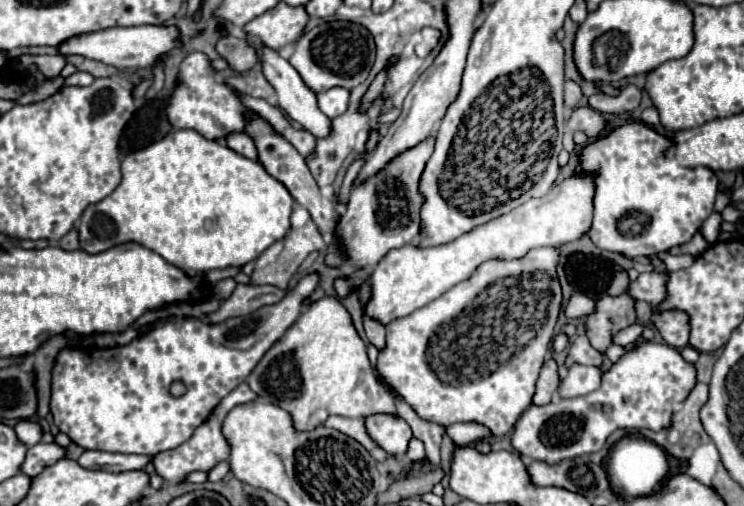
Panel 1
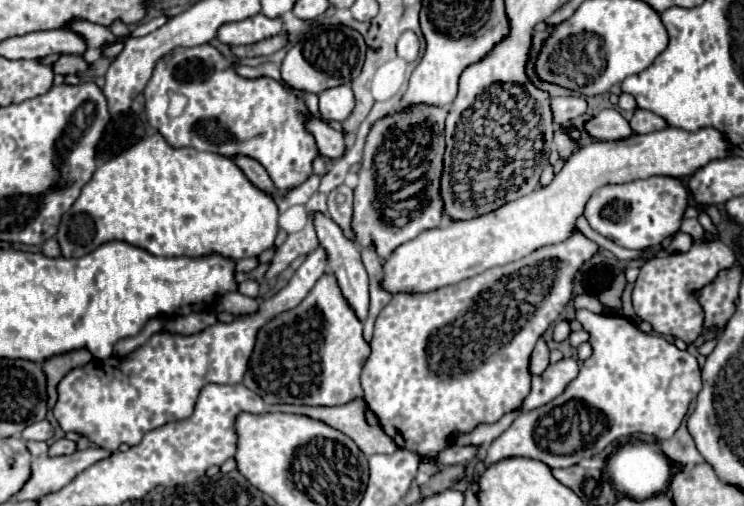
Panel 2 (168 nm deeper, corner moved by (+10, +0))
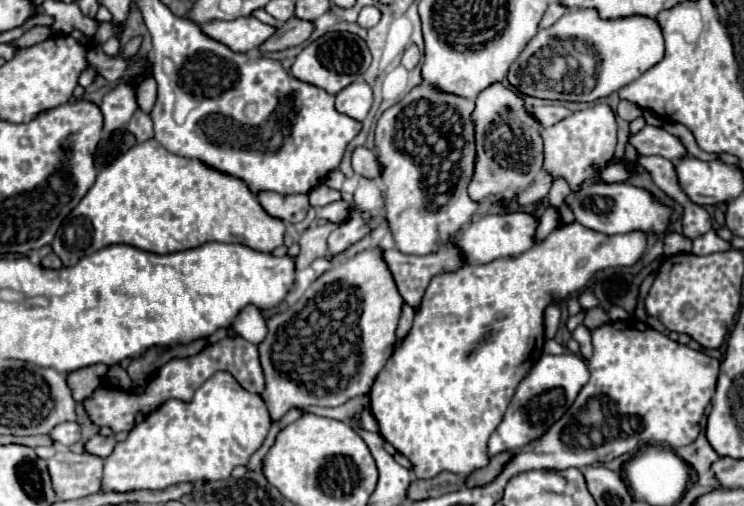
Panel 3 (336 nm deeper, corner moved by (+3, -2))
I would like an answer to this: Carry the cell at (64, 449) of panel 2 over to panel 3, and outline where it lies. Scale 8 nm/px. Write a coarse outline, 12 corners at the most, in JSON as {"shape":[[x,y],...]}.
{"shape":[[93,436],[85,444],[85,452],[107,458],[115,436]]}

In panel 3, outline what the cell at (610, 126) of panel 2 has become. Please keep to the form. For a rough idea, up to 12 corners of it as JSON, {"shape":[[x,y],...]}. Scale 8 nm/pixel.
{"shape":[[649,126],[629,134],[641,154],[673,162],[687,154],[663,128]]}

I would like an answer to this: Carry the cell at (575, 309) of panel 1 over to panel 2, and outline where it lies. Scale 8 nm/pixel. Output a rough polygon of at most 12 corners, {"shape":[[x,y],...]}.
{"shape":[[588,294],[574,298],[574,308],[602,314],[604,306]]}

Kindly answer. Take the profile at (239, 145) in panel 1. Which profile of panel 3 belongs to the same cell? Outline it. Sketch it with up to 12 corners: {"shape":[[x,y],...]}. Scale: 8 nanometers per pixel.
{"shape":[[257,194],[275,218],[301,222],[309,210],[305,194]]}

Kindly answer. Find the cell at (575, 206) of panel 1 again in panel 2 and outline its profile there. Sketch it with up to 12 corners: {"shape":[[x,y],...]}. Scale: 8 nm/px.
{"shape":[[714,128],[586,144],[550,186],[450,220],[384,262],[430,292],[566,240],[600,186],[728,156]]}

